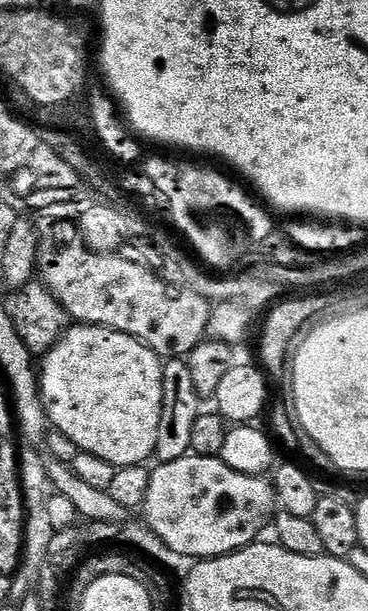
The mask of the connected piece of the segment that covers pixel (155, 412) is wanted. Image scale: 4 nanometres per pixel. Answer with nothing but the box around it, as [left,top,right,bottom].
[40,324,163,469]

